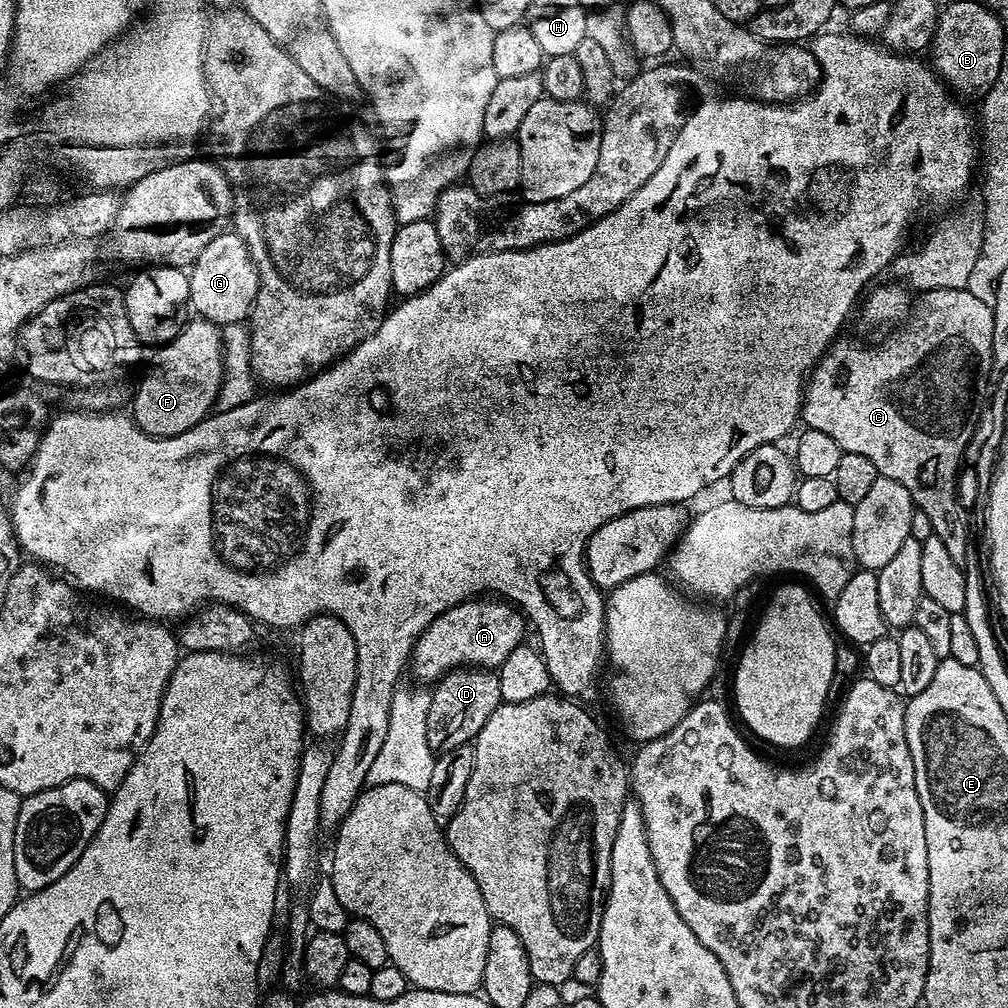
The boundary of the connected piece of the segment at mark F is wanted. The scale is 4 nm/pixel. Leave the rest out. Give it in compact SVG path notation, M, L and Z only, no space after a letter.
M203 318L190 320L177 336L153 351L156 353L144 372L144 381L136 388L130 415L151 436L173 436L190 430L209 415L220 395L225 370L221 329Z

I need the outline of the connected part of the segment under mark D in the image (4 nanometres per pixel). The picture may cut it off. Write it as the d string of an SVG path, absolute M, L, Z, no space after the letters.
M471 666L456 668L440 677L431 689L430 698L426 726L428 744L434 752L456 749L475 741L489 715L503 703L498 674L491 669Z

